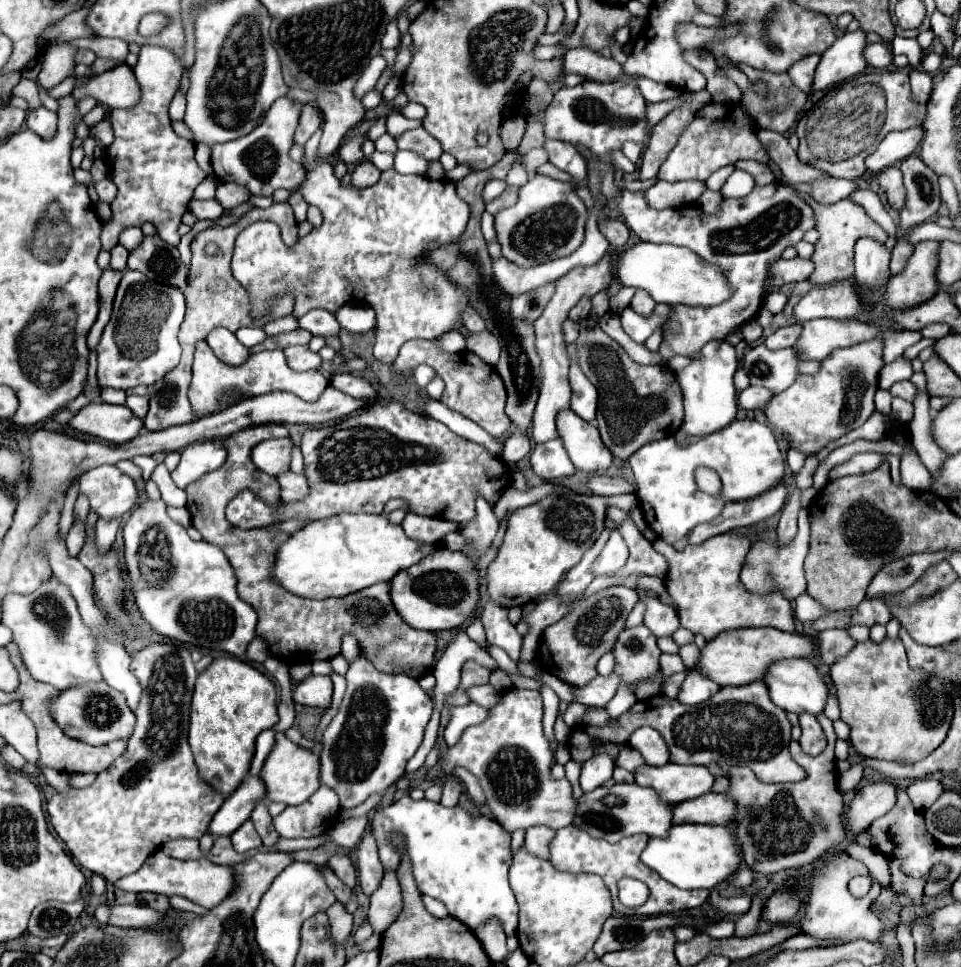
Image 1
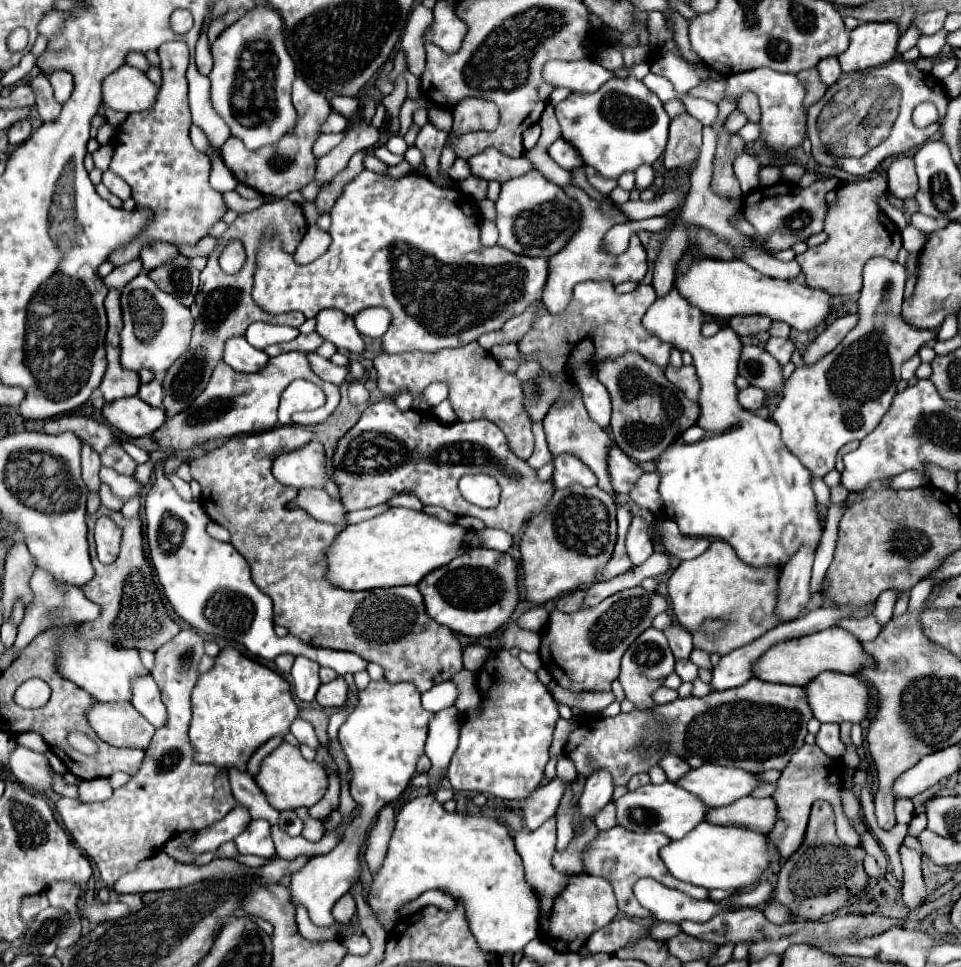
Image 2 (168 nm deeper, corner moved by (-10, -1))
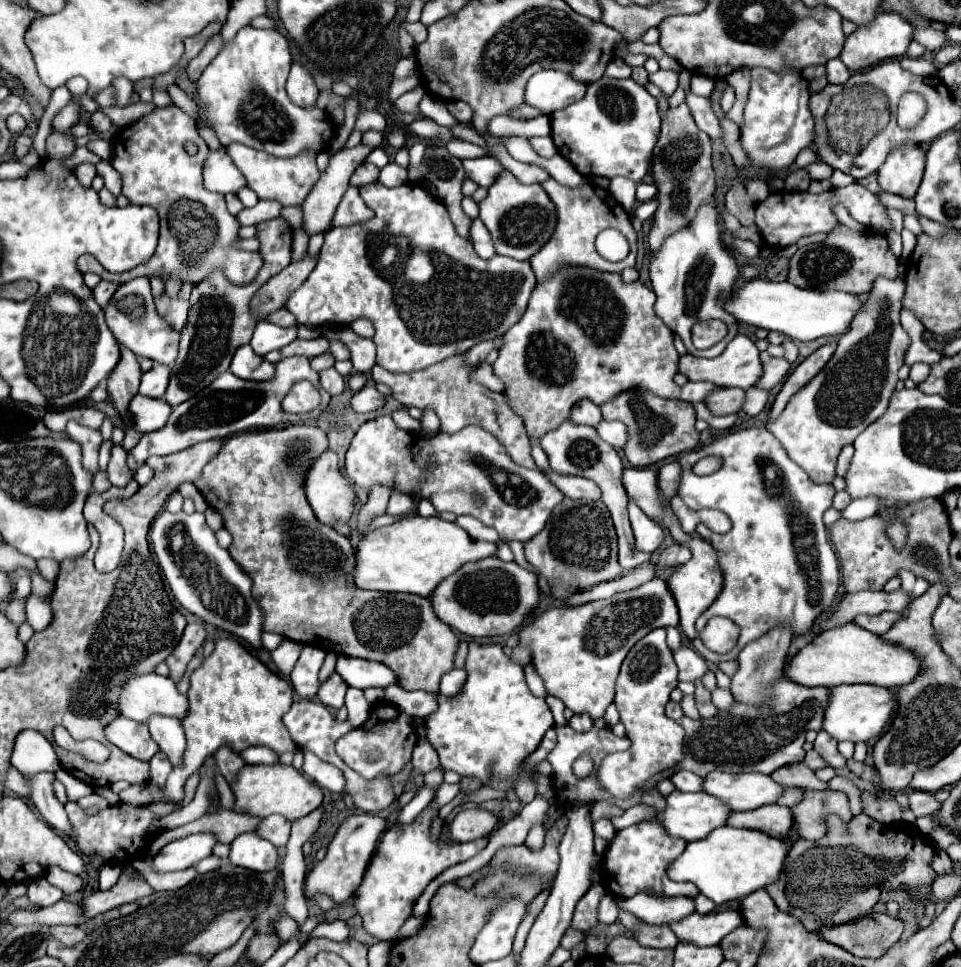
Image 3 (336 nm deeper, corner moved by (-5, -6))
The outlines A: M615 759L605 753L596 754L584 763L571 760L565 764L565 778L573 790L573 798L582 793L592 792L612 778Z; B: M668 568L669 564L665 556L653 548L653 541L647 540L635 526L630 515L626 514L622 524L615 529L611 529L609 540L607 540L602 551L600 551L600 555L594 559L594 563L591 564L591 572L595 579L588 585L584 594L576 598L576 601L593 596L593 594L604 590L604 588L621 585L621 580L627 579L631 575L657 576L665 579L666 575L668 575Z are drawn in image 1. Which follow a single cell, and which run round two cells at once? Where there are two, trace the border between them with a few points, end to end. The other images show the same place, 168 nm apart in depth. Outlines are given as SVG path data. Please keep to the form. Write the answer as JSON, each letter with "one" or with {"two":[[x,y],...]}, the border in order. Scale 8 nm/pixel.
{"A":{"two":[[582,763],[578,784],[583,792]]},"B":{"two":[[615,528],[619,531],[628,550],[625,563],[615,574],[595,577]]}}

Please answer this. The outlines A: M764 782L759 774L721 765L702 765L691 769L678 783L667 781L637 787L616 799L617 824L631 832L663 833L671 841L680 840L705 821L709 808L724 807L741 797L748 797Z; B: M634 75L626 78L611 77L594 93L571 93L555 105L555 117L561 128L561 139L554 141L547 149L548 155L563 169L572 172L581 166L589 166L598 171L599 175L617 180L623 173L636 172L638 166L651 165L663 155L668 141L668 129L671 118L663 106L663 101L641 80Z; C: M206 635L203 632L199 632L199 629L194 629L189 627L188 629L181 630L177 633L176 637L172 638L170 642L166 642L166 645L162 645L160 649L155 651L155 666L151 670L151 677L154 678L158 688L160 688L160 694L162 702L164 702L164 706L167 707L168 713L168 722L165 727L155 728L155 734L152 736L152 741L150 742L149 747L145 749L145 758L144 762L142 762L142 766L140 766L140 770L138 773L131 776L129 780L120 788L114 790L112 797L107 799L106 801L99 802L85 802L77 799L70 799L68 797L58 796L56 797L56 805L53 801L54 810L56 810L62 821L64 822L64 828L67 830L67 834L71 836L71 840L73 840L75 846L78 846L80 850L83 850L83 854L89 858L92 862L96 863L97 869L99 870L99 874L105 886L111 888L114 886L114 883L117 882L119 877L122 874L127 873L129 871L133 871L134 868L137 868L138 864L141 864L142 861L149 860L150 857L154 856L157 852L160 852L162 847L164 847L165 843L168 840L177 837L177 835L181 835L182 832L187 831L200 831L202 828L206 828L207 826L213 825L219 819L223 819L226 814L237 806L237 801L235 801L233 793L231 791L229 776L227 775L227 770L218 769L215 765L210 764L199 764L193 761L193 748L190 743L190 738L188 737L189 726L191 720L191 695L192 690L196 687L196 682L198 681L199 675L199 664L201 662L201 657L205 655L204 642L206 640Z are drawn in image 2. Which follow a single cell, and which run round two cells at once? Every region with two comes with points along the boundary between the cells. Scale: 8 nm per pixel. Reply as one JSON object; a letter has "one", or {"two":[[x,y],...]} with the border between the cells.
{"A":{"two":[[678,784],[692,792],[709,807]]},"B":{"two":[[561,138],[580,154],[583,165]]},"C":"one"}

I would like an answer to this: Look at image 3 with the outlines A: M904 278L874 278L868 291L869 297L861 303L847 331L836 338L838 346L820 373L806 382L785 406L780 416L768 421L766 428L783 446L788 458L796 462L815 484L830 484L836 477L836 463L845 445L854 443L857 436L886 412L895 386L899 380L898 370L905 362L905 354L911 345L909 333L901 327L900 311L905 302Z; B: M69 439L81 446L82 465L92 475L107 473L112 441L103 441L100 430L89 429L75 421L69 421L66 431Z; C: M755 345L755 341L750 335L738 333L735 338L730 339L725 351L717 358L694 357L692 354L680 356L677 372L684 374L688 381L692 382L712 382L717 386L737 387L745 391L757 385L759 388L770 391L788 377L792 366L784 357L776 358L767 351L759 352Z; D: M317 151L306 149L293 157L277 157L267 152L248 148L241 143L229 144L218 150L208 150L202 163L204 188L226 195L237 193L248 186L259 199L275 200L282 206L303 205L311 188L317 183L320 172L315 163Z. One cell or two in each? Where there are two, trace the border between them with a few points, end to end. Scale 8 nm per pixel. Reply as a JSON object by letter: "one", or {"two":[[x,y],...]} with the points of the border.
{"A":"one","B":{"two":[[104,441],[100,445],[97,455],[97,467],[99,470]]},"C":{"two":[[760,352],[759,359],[762,372],[757,384]]},"D":{"two":[[224,147],[233,165],[243,176],[246,185]]}}

